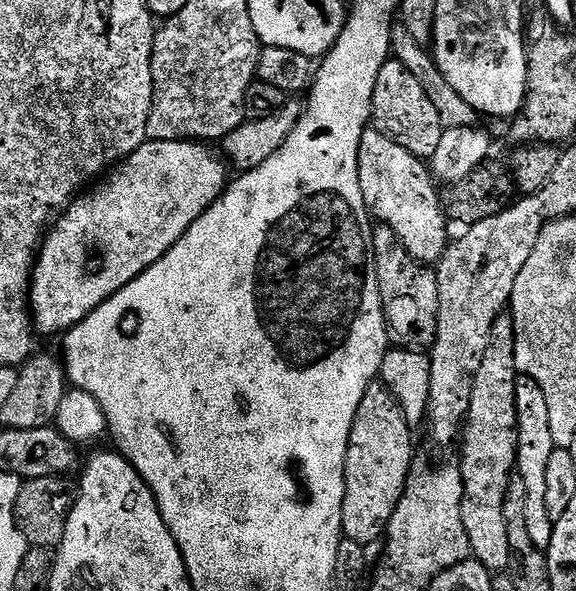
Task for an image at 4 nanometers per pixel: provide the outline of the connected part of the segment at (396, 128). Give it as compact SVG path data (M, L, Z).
M393 57L377 73L377 85L373 89L373 105L371 106L371 123L374 130L385 133L389 141L397 141L401 149L409 149L418 159L429 161L433 153L437 153L437 144L441 141L445 128L441 125L441 117L437 117L437 109L425 89L421 89L421 81L405 69Z

